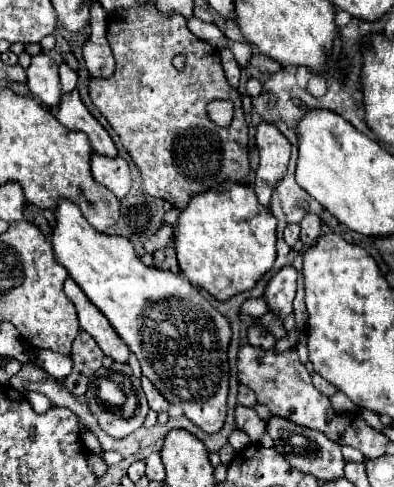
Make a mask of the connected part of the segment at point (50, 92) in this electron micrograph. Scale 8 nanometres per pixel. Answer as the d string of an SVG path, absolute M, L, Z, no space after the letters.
M40 52L32 56L32 64L26 70L26 84L32 94L36 94L46 106L56 106L62 96L58 80L58 64L46 54Z

